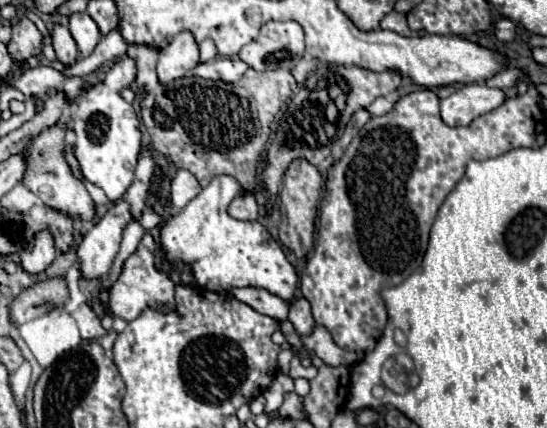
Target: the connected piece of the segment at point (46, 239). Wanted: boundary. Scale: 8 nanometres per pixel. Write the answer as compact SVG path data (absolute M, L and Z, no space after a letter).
M39 233L35 241L23 251L21 255L21 267L25 273L37 275L43 273L55 259L57 251L51 245L51 233Z

